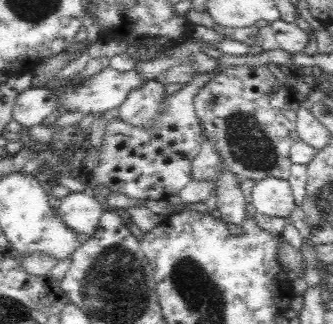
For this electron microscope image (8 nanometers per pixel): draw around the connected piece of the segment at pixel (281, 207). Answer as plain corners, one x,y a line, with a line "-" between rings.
264,177
254,182
250,195
258,217
285,218
295,206
290,183
284,179

